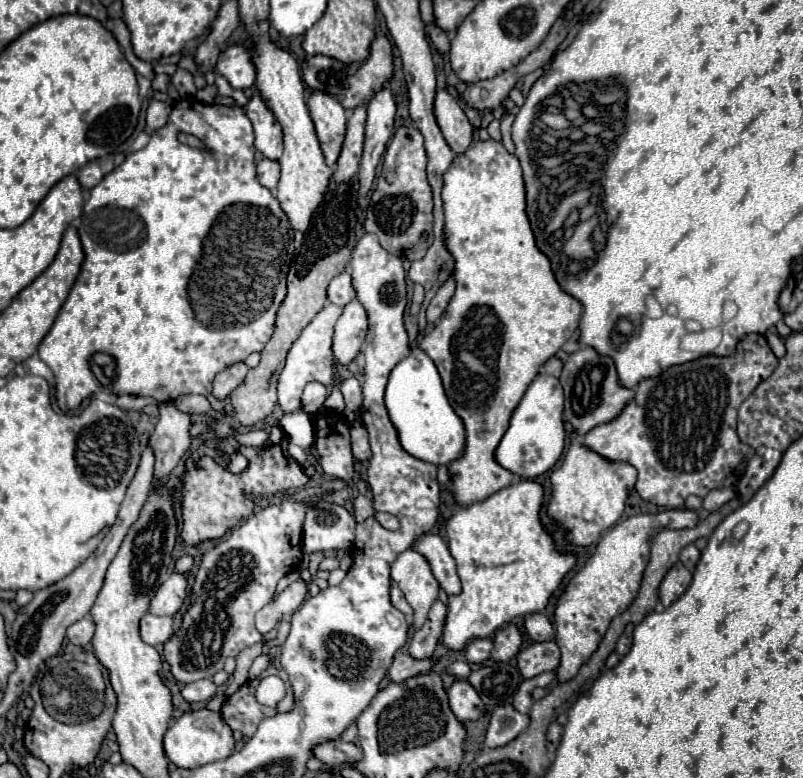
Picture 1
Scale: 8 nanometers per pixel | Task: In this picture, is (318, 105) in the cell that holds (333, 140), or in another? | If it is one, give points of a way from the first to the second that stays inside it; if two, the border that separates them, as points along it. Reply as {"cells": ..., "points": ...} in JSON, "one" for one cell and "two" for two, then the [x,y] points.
{"cells":"one","points":[[333,126]]}

